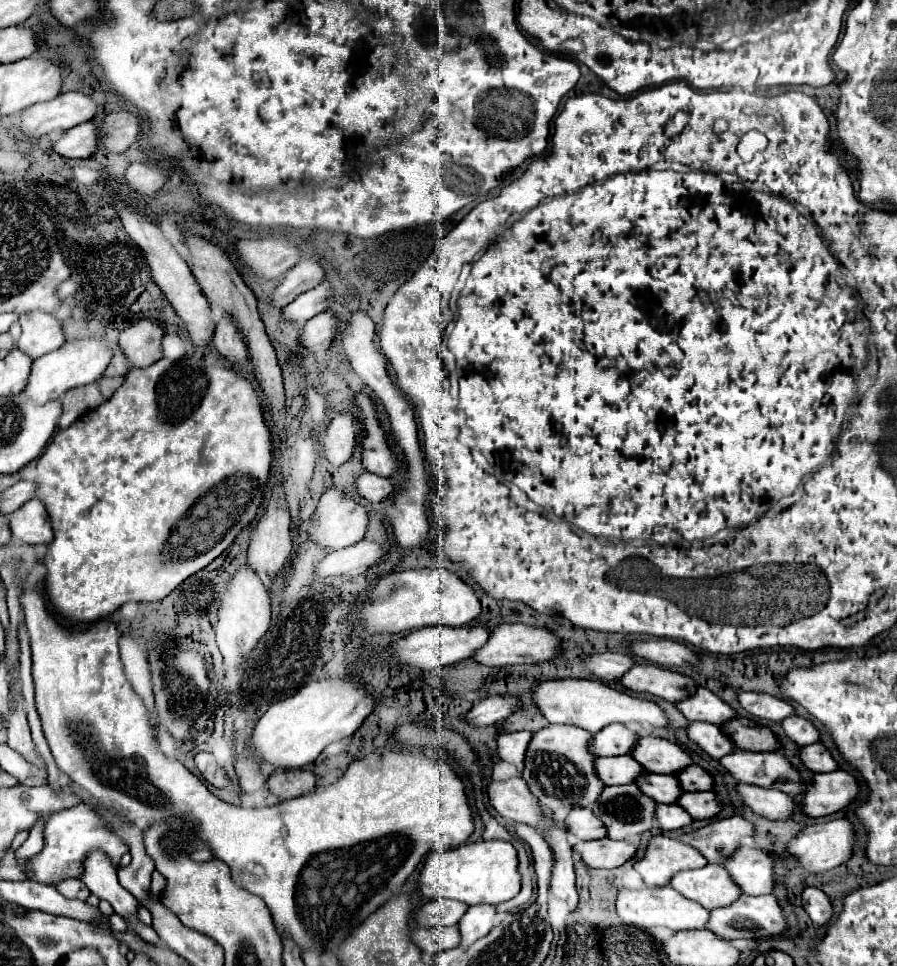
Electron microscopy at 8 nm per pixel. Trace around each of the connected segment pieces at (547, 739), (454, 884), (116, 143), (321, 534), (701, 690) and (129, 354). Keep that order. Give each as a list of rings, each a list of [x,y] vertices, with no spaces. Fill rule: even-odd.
[[[549,725],[533,733],[527,753],[525,753],[525,769],[523,779],[529,785],[531,795],[545,807],[557,815],[557,819],[565,819],[565,811],[569,807],[591,807],[593,799],[603,791],[603,783],[593,775],[593,755],[585,749],[589,741],[589,731],[573,725]]]
[[[479,841],[461,845],[449,851],[435,851],[429,855],[419,875],[419,895],[423,899],[455,899],[469,907],[479,903],[499,905],[513,899],[521,889],[521,877],[517,873],[517,853],[507,841]]]
[[[129,111],[109,113],[99,125],[99,143],[107,153],[123,153],[139,137],[139,117]]]
[[[329,489],[319,499],[319,505],[313,513],[313,519],[309,521],[307,533],[313,543],[317,543],[319,547],[323,547],[331,553],[331,551],[337,551],[337,549],[343,549],[343,547],[349,547],[349,545],[355,545],[357,541],[361,541],[367,531],[367,521],[369,521],[369,517],[367,517],[367,511],[361,503],[347,497],[339,489]]]
[[[697,687],[695,693],[675,703],[675,707],[683,713],[687,721],[705,721],[705,723],[721,723],[721,719],[729,719],[729,715],[737,715],[727,703],[723,703],[715,693],[705,687]]]
[[[141,319],[119,333],[119,349],[131,367],[149,367],[161,359],[161,339],[161,325]]]

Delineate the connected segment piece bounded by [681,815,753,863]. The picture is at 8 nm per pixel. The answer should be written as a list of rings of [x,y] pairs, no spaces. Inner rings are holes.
[[[725,817],[707,823],[701,829],[693,829],[681,835],[681,841],[695,847],[709,863],[721,863],[725,855],[731,855],[743,839],[753,837],[753,825],[741,817]]]

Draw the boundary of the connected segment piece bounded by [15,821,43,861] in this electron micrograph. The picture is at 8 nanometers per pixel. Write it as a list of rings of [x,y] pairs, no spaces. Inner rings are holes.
[[[37,821],[37,823],[33,825],[33,829],[29,831],[29,839],[15,851],[15,855],[17,855],[19,861],[21,861],[21,859],[29,859],[29,857],[37,855],[37,851],[41,851],[41,847],[43,847],[41,825],[43,825],[43,821]]]

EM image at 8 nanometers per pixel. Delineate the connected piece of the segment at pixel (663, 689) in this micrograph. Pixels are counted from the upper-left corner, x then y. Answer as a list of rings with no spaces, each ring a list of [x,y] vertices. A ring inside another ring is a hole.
[[[653,663],[633,665],[619,679],[619,683],[629,691],[649,693],[649,695],[661,697],[671,703],[675,703],[675,699],[681,699],[681,695],[685,695],[685,691],[693,691],[693,687],[697,687],[697,683],[691,677],[681,675],[677,671],[663,669]]]

